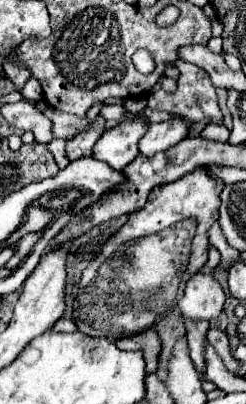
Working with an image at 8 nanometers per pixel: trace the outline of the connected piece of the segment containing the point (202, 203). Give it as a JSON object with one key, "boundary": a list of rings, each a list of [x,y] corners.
{"boundary":[[[198,167],[192,173],[186,173],[184,177],[180,177],[178,181],[154,187],[146,205],[142,209],[138,209],[136,213],[130,213],[124,227],[114,237],[108,239],[108,243],[103,245],[98,257],[100,259],[110,257],[110,253],[114,253],[114,249],[118,249],[118,245],[124,245],[126,241],[134,241],[138,237],[148,237],[150,233],[158,233],[158,231],[170,227],[170,225],[174,225],[176,221],[182,221],[186,217],[196,217],[198,219],[198,229],[196,229],[196,235],[194,235],[194,241],[192,241],[190,265],[183,273],[182,277],[184,279],[181,281],[181,283],[186,284],[188,277],[190,279],[194,273],[198,273],[198,269],[206,263],[206,257],[208,257],[208,229],[218,219],[222,189],[224,189],[224,181],[218,179],[218,177],[212,177],[206,167]]]}

